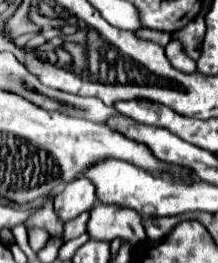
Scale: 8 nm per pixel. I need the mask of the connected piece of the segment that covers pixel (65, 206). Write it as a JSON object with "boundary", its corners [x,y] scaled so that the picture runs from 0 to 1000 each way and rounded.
{"boundary":[[[367,665],[358,681],[321,688],[284,734],[248,749],[248,802],[303,848],[349,833],[385,802],[413,802],[431,772],[440,772],[431,703],[385,665]]]}

